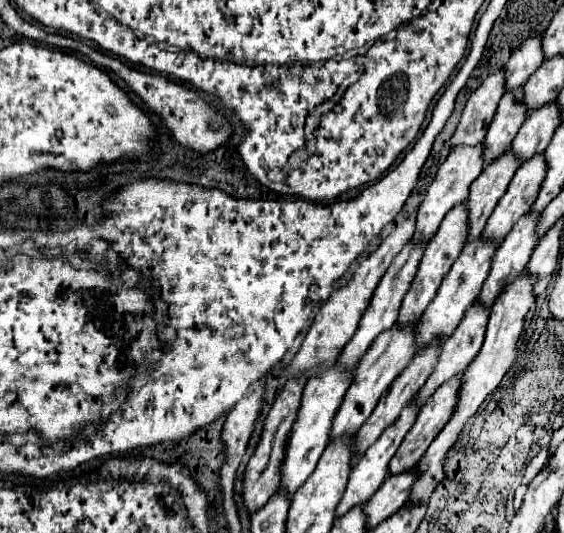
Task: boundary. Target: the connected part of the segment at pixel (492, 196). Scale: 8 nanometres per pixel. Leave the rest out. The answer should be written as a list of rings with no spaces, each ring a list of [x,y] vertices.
[[[506,149],[498,159],[488,163],[484,171],[478,175],[478,179],[472,183],[470,197],[466,201],[470,215],[468,241],[484,231],[488,217],[492,215],[494,207],[506,193],[508,183],[512,181],[518,167],[520,167],[520,159],[514,157],[512,149]]]

